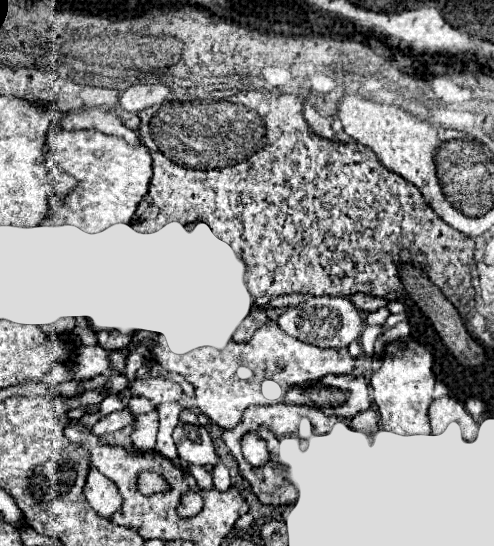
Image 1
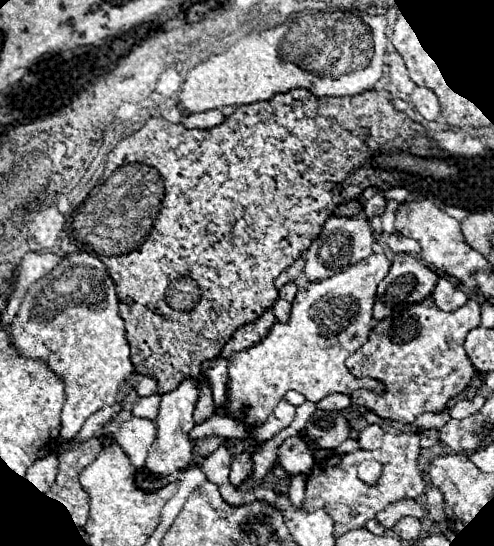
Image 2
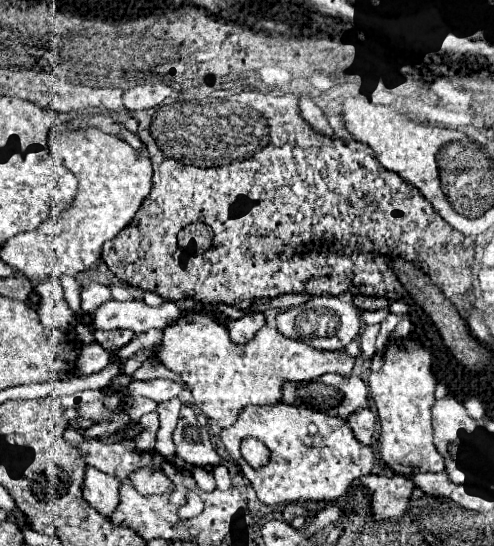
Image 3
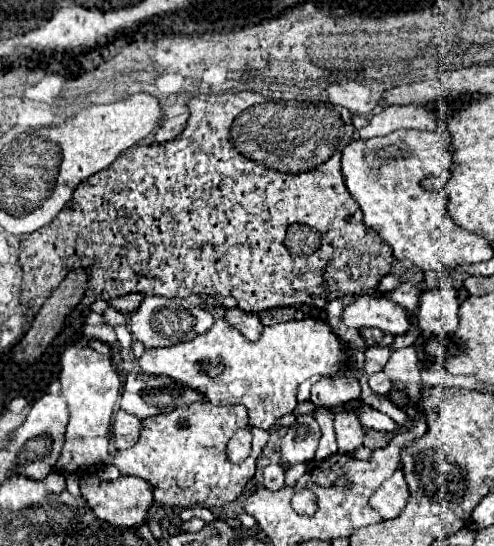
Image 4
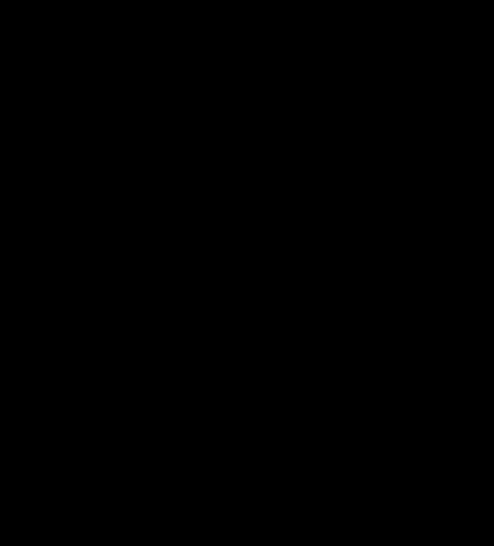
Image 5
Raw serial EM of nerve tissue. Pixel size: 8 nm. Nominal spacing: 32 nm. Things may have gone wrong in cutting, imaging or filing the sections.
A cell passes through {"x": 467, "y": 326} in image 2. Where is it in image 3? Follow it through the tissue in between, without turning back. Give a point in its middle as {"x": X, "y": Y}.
{"x": 319, "y": 468}

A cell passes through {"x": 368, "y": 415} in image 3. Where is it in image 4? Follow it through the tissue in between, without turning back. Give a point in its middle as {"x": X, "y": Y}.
{"x": 125, "y": 427}

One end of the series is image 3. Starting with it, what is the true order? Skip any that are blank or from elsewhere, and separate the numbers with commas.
3, 1, 4, 2

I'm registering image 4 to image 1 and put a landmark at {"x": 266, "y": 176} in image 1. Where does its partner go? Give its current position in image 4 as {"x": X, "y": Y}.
{"x": 227, "y": 176}

